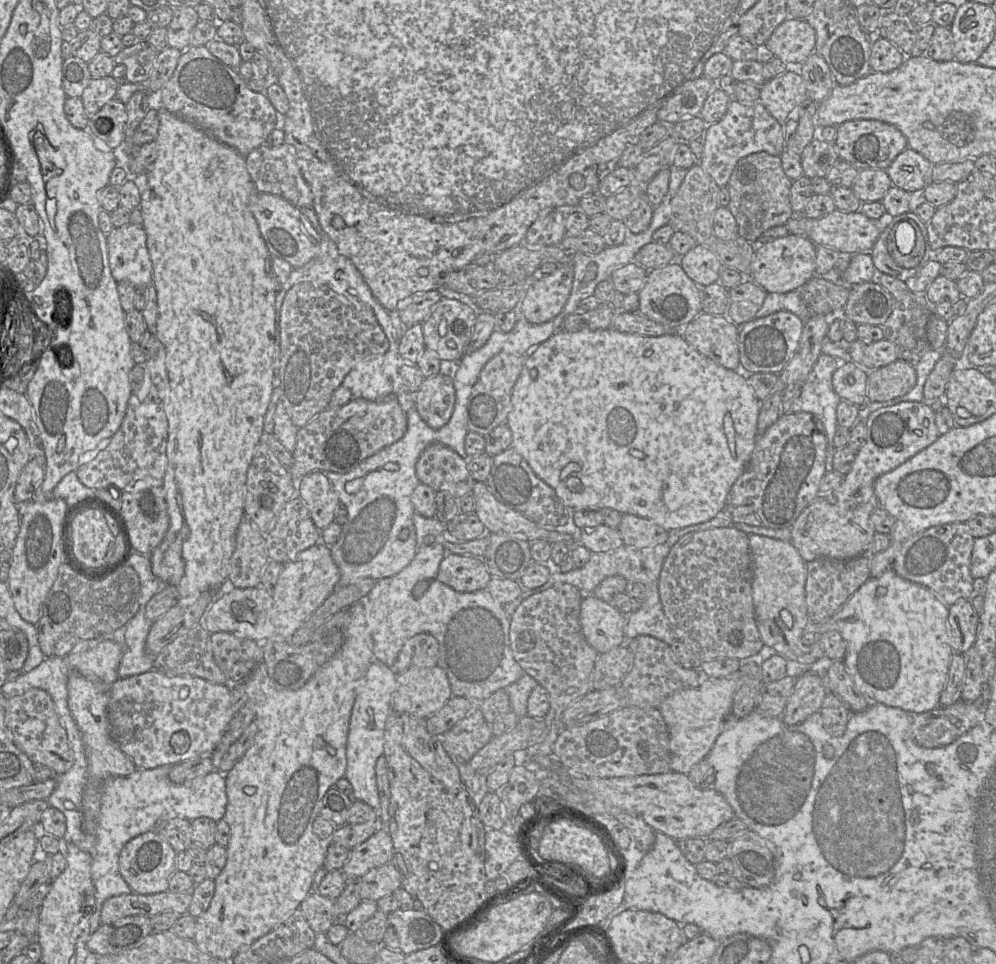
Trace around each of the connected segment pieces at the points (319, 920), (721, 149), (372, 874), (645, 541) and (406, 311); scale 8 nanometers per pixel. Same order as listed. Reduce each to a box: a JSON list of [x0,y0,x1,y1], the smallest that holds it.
[[299,892,342,934],[698,99,785,188],[357,862,402,902],[617,515,668,549],[393,289,443,327]]

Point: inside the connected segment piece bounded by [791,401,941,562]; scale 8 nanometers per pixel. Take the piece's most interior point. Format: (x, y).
(836, 525)

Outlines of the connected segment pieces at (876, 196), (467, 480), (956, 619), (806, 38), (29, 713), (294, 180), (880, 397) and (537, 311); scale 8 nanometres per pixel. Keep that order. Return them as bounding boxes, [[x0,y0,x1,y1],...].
[[850,169,892,204],[415,443,476,498],[949,600,979,654],[766,17,816,63],[5,689,73,775],[245,142,313,207],[868,359,916,402],[518,264,573,324]]

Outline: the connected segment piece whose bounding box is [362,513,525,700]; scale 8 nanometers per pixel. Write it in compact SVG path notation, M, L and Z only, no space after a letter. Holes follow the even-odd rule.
M415 513L413 525L416 531L416 553L412 561L394 576L377 580L370 592L362 598L365 608L366 622L373 640L373 653L377 660L391 666L405 642L416 634L430 633L439 644L437 665L447 674L452 696L460 696L472 700L483 700L499 689L505 689L521 678L525 671L514 659L510 646L510 617L503 605L496 601L487 589L474 592L458 592L437 579L440 562L447 551L443 543L426 545L423 538L427 534L435 537L446 534L446 523L435 517L424 517ZM422 580L431 580L428 589L419 597L415 597L413 589Z

